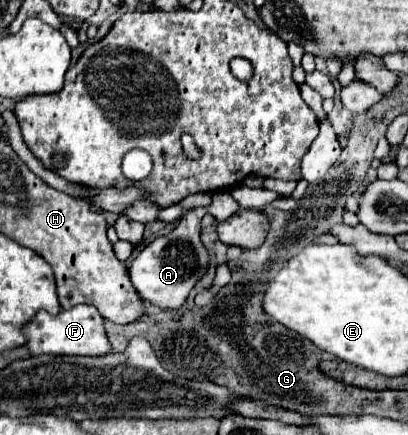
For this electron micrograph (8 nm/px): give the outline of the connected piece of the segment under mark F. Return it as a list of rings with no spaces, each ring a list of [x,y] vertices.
[[[88,304],[72,306],[56,316],[40,310],[24,328],[22,334],[26,336],[26,348],[32,356],[42,354],[68,354],[68,356],[102,356],[112,352],[110,342],[104,332],[104,318],[98,314],[96,308]]]

